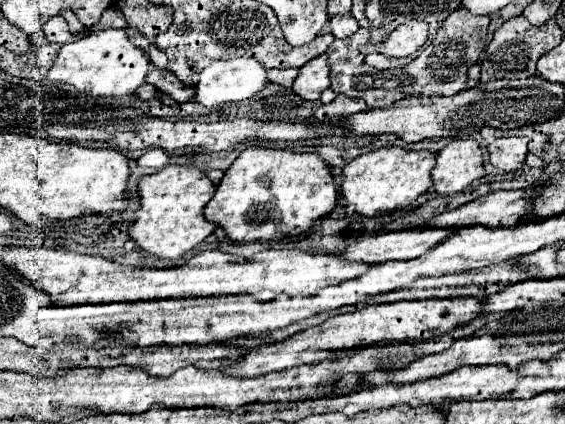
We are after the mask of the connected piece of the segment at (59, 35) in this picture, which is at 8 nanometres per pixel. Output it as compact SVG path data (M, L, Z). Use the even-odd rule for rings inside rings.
M54 16L54 18L50 18L50 20L46 22L44 30L46 30L46 40L48 40L48 42L58 42L58 44L76 42L76 40L80 40L82 36L86 36L86 32L72 34L70 28L68 28L68 22L66 22L62 16Z

